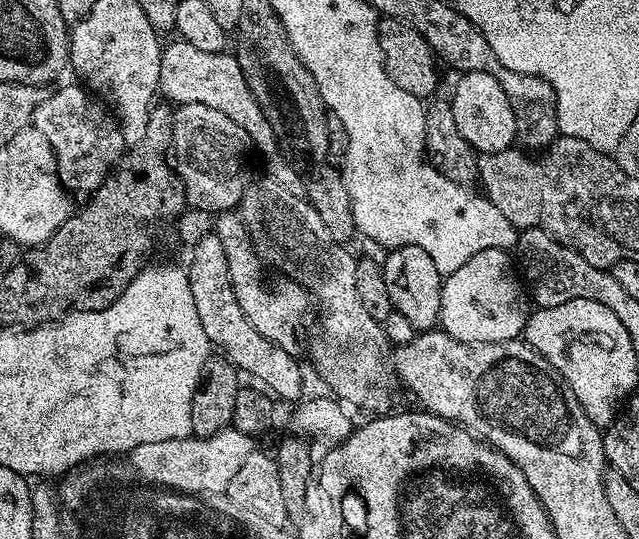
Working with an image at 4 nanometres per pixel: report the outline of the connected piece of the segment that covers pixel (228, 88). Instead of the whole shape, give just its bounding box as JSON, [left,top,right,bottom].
[159,41,277,155]

